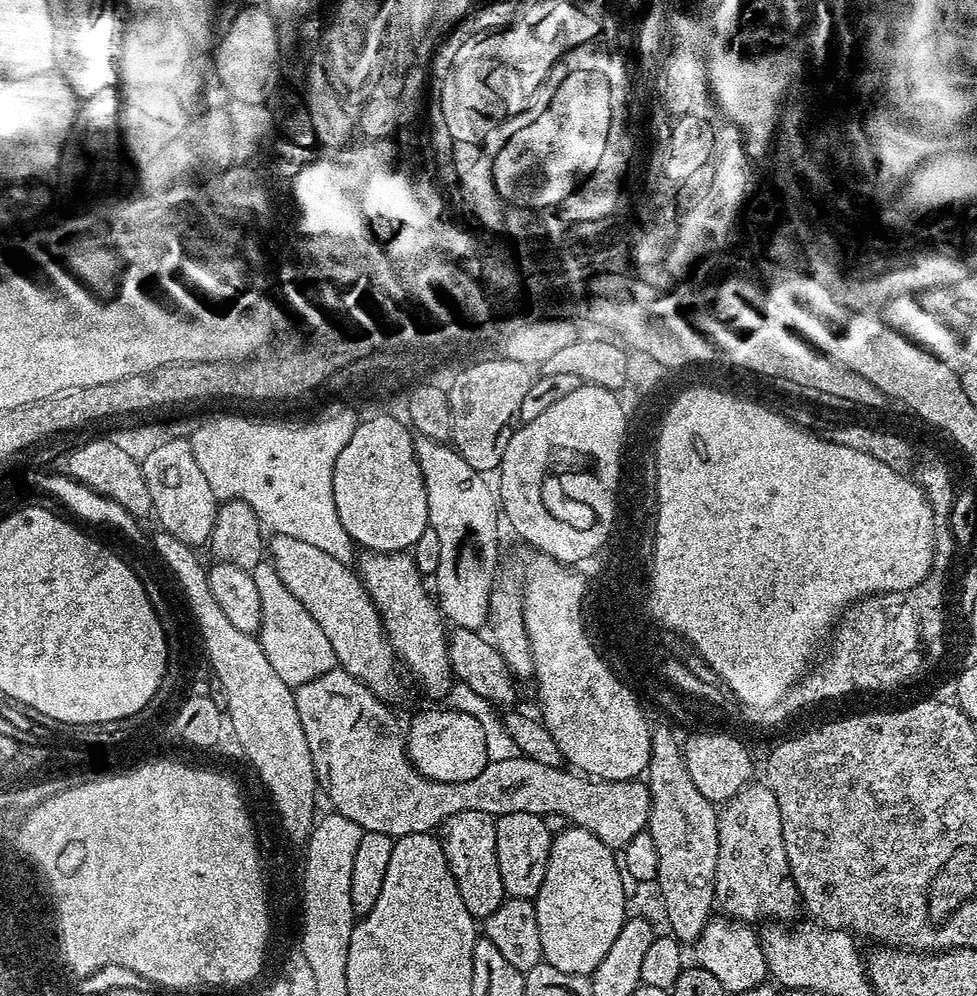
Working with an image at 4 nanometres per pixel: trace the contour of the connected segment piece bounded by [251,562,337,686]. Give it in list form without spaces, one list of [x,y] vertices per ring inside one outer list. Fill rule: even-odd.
[[[261,562],[251,569],[254,586],[258,586],[258,598],[262,606],[262,618],[258,639],[266,658],[274,666],[275,673],[291,686],[306,684],[337,667],[336,655],[330,646],[330,638],[322,634],[322,626],[310,618],[306,606],[286,590],[282,578],[278,578],[271,563]]]

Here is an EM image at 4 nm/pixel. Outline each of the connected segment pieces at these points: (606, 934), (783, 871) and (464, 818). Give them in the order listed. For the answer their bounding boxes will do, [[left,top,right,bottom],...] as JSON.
[[534,826,626,976],[716,783,801,922],[442,810,506,918]]

